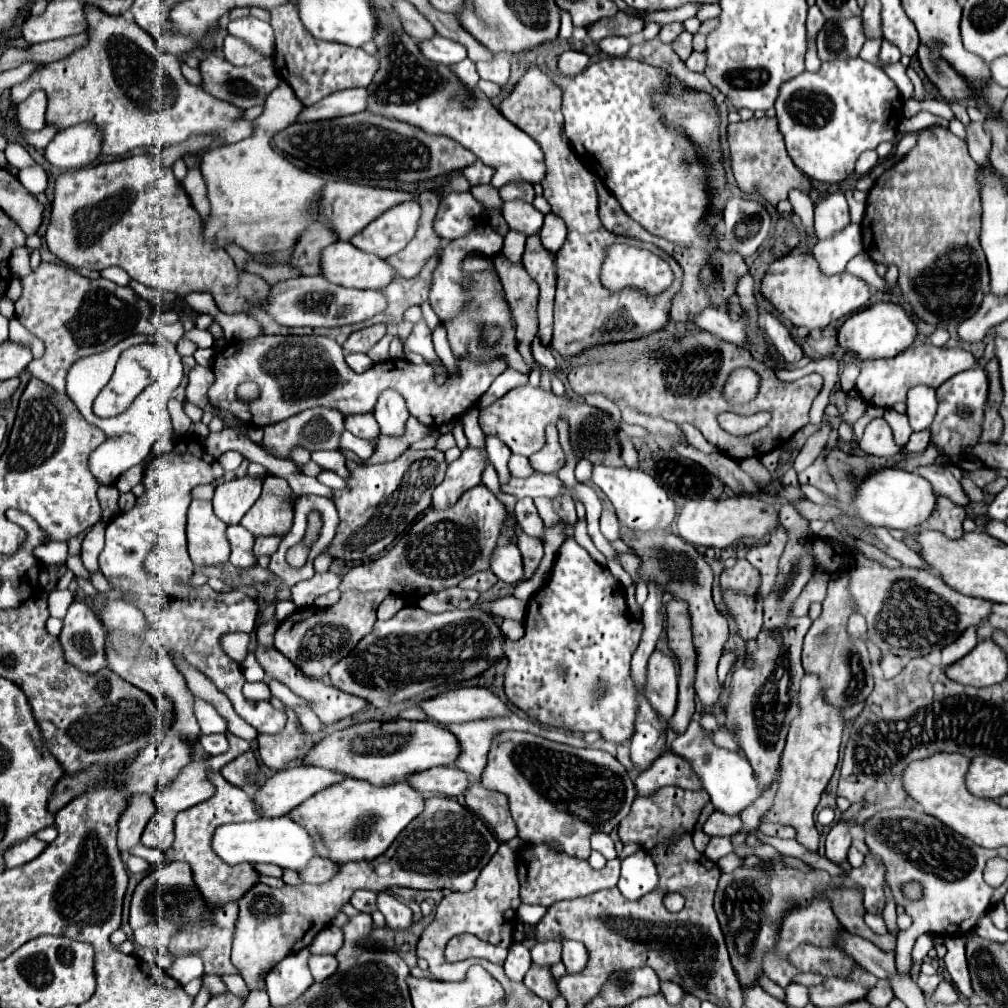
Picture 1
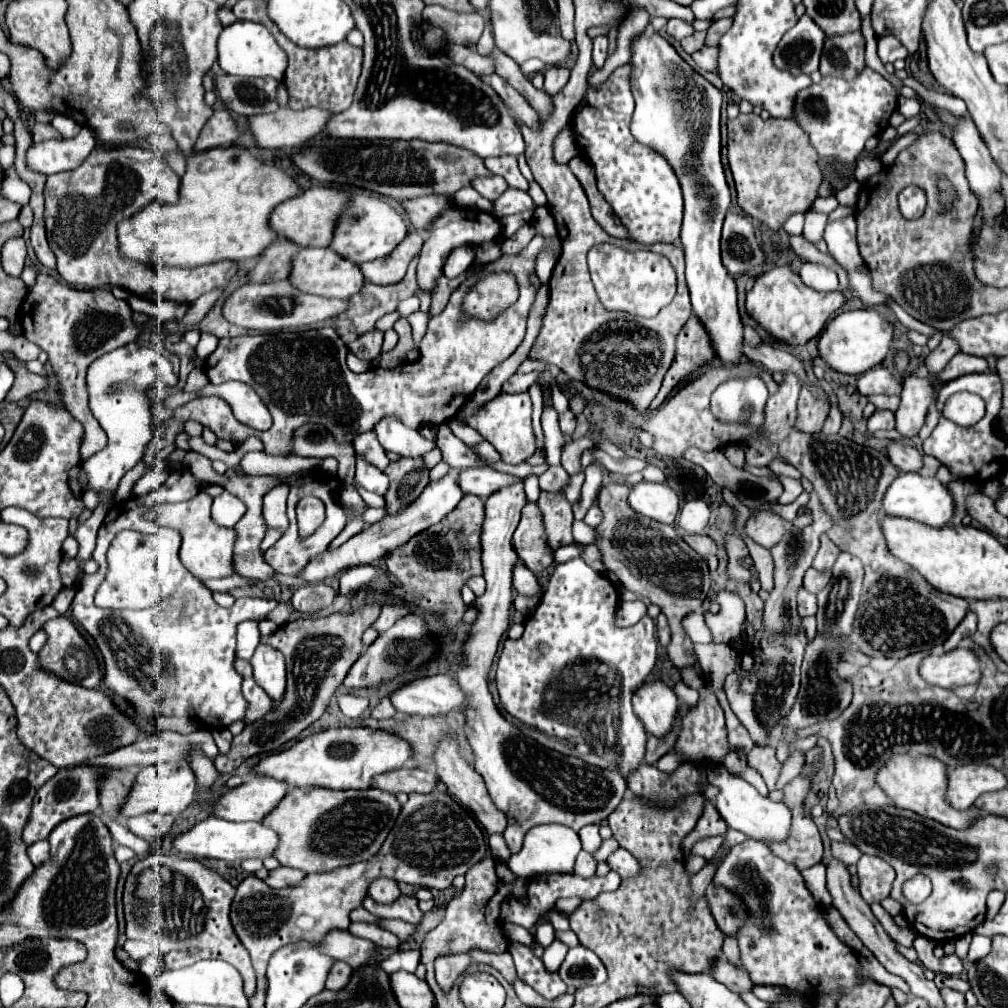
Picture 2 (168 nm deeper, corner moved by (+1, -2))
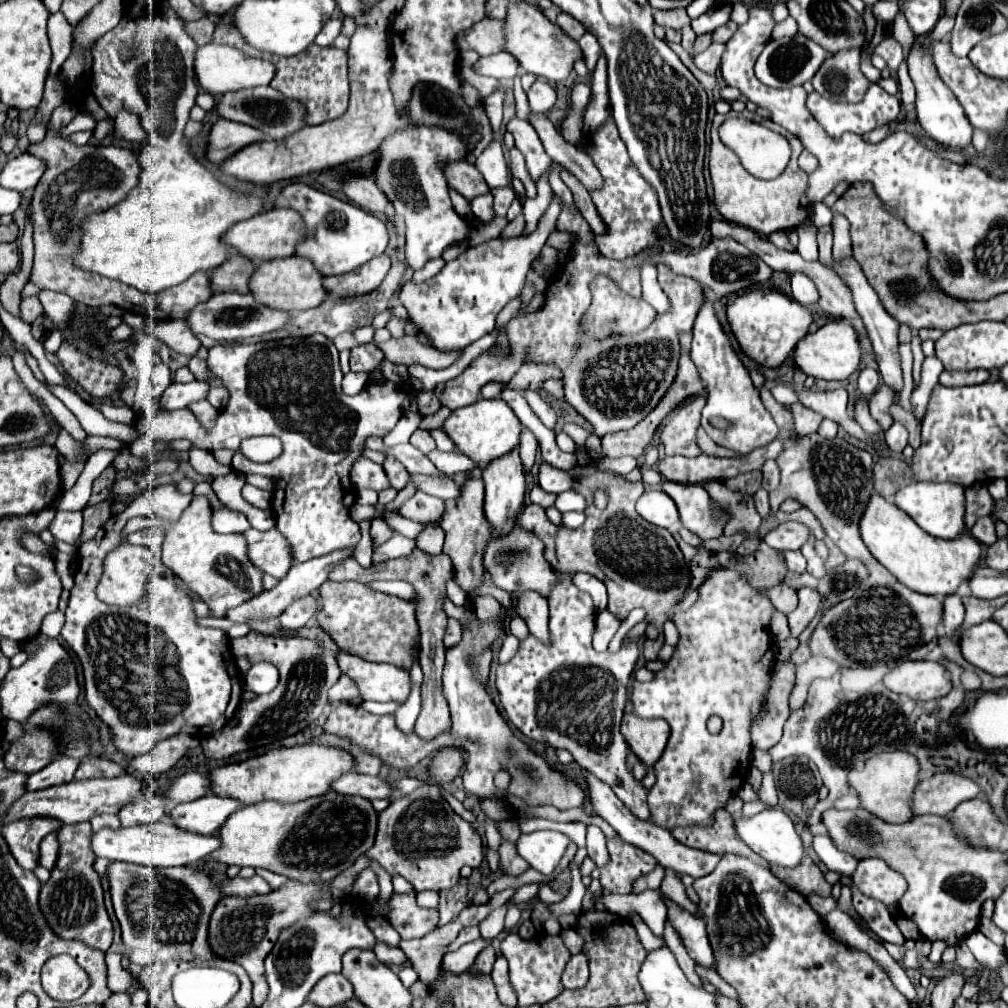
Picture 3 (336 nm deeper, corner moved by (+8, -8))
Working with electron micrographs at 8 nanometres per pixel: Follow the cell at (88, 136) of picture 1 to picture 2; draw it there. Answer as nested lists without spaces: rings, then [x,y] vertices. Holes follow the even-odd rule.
[[[83,127],[81,133],[73,139],[49,139],[41,143],[33,143],[27,149],[27,169],[41,175],[53,175],[67,169],[75,169],[83,163],[83,159],[97,145],[95,133]]]

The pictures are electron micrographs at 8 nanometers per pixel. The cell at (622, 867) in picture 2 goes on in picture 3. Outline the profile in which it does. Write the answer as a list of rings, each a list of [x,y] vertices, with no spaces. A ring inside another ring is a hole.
[[[594,825],[588,827],[586,847],[588,847],[588,857],[596,863],[596,869],[592,871],[592,879],[600,879],[600,869],[604,865],[608,865],[610,853],[606,849],[606,837],[604,837],[604,833],[598,827],[594,827]]]

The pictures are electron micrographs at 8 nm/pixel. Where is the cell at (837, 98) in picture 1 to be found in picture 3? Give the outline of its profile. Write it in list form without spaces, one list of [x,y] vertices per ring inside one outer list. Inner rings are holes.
[[[870,83],[864,99],[860,103],[834,103],[834,101],[828,101],[820,93],[814,91],[806,99],[806,107],[808,107],[808,111],[814,115],[814,119],[820,123],[820,127],[830,137],[840,137],[846,131],[856,133],[856,135],[864,135],[864,133],[868,133],[868,131],[872,131],[876,127],[882,127],[882,125],[894,121],[898,117],[898,113],[900,113],[900,101],[898,101],[898,97],[888,95],[876,83]]]

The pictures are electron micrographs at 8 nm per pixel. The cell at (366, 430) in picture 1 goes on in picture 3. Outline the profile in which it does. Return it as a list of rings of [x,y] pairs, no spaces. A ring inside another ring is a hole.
[[[360,455],[354,461],[352,471],[350,471],[350,479],[352,479],[356,489],[370,487],[370,489],[382,491],[384,487],[388,487],[388,479],[386,479],[384,469],[378,463],[374,463],[368,457],[364,457],[364,455]]]

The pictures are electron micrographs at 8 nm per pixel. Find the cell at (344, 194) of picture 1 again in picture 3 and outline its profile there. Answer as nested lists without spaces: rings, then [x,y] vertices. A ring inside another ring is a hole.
[[[270,209],[264,213],[258,213],[252,219],[236,223],[232,229],[228,229],[228,235],[224,235],[228,245],[232,245],[238,253],[248,255],[256,261],[270,261],[276,257],[290,257],[296,255],[296,247],[306,239],[306,223],[302,215],[294,209]]]

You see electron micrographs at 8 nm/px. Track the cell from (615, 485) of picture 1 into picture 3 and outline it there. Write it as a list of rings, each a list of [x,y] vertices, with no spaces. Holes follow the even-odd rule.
[[[648,489],[636,503],[636,511],[652,525],[670,527],[678,521],[674,501],[662,489]]]

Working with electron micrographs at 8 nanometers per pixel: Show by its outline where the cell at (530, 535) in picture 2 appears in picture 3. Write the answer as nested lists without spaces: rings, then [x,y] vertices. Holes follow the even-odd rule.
[[[594,473],[592,477],[578,479],[574,483],[574,491],[582,493],[586,497],[586,521],[578,529],[562,529],[556,527],[544,513],[542,507],[530,505],[524,509],[524,513],[518,517],[520,525],[526,531],[532,531],[542,543],[544,543],[544,555],[546,561],[552,565],[554,571],[560,573],[578,573],[586,571],[608,587],[608,611],[614,615],[626,619],[626,615],[634,607],[642,607],[646,611],[646,619],[654,623],[660,631],[660,637],[656,641],[644,641],[642,655],[646,661],[656,661],[658,653],[664,645],[662,625],[664,619],[668,619],[668,613],[674,605],[678,605],[686,591],[690,589],[690,567],[674,541],[674,537],[648,521],[644,521],[634,505],[638,497],[644,493],[642,483],[628,483],[628,481],[616,481],[612,473]],[[602,489],[608,495],[608,505],[604,509],[598,509],[594,505],[594,493]]]

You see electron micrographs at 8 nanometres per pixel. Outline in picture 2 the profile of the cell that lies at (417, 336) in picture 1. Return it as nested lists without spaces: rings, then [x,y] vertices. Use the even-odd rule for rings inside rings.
[[[415,311],[407,317],[407,321],[411,323],[413,327],[413,339],[419,343],[423,339],[423,333],[427,331],[427,321],[429,321],[429,315],[423,313],[423,311]]]

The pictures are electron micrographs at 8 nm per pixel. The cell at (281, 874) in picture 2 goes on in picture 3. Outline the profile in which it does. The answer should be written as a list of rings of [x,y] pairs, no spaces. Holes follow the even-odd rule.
[[[258,875],[250,877],[250,879],[242,879],[242,877],[234,877],[228,879],[228,883],[224,887],[220,887],[222,895],[240,895],[240,897],[252,897],[252,895],[264,895],[268,891],[272,891],[272,887]]]

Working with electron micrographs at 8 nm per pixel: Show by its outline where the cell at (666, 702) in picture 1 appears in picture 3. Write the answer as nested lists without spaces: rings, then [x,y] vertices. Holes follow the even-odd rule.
[[[626,711],[622,719],[622,733],[624,739],[628,739],[630,749],[640,757],[640,761],[652,767],[666,747],[670,727],[664,719],[644,719],[632,711]]]

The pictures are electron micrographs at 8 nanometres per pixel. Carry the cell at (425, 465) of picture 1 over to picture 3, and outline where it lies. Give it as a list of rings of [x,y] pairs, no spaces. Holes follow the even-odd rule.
[[[386,457],[386,461],[384,461],[384,471],[386,471],[386,477],[388,477],[388,481],[390,481],[390,487],[394,487],[396,491],[400,491],[404,485],[406,485],[406,481],[408,481],[408,471],[406,471],[406,467],[400,463],[400,461],[396,461],[396,459],[392,459],[392,457]]]

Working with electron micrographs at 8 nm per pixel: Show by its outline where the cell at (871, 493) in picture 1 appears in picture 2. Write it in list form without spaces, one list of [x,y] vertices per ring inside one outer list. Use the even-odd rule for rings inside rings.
[[[901,473],[885,493],[885,513],[893,517],[911,517],[931,527],[945,527],[953,517],[953,495],[935,477],[921,477],[917,473]]]

